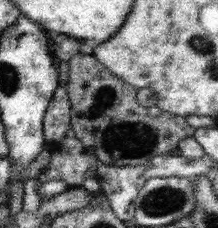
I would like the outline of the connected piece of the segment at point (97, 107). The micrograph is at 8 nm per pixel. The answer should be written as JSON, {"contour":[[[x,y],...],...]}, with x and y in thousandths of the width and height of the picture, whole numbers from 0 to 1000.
{"contour":[[[358,228],[312,268],[307,355],[298,395],[321,447],[321,561],[339,605],[358,610],[372,636],[422,654],[440,702],[495,728],[651,728],[670,706],[725,680],[780,675],[812,649],[853,601],[885,601],[899,570],[862,548],[839,513],[775,500],[711,465],[656,469],[624,447],[624,386],[587,360],[523,329],[486,303],[468,272],[417,237]]]}

